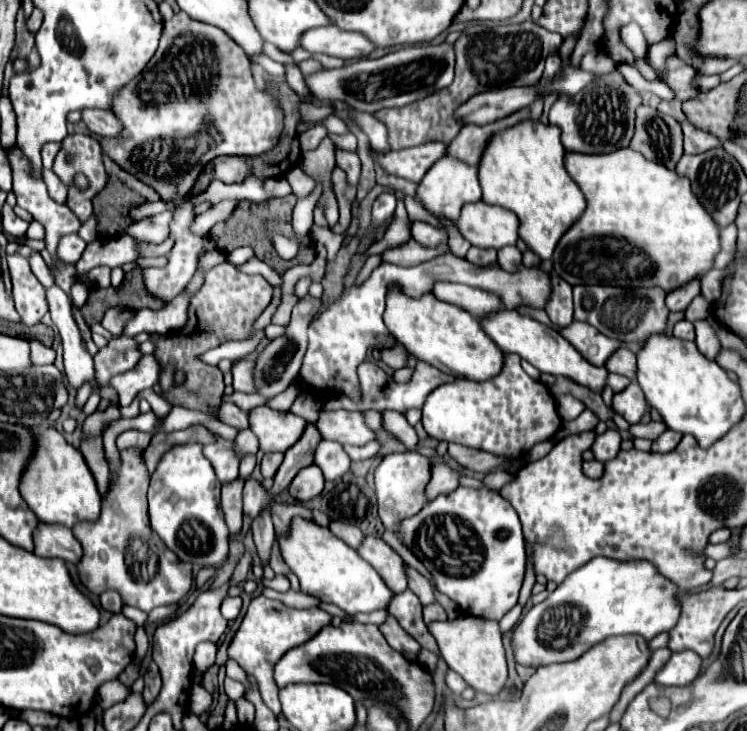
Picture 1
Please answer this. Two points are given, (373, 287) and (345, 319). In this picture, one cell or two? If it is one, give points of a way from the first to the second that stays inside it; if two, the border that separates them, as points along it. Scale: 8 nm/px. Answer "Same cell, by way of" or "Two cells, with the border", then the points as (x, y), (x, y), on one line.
Same cell, by way of (358, 311), (360, 324)

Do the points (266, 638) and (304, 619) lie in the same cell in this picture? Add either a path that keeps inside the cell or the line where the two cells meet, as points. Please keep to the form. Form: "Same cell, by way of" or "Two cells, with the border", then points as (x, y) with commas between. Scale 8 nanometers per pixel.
Same cell, by way of (286, 628)

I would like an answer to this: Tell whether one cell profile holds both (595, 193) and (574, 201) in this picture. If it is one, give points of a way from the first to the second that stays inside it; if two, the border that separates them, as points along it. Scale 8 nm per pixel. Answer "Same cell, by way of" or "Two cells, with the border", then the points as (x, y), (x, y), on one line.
Two cells, with the border (551, 260), (562, 236), (568, 232), (573, 223), (576, 223), (582, 217), (587, 206), (584, 193), (566, 170), (565, 159), (567, 151)

